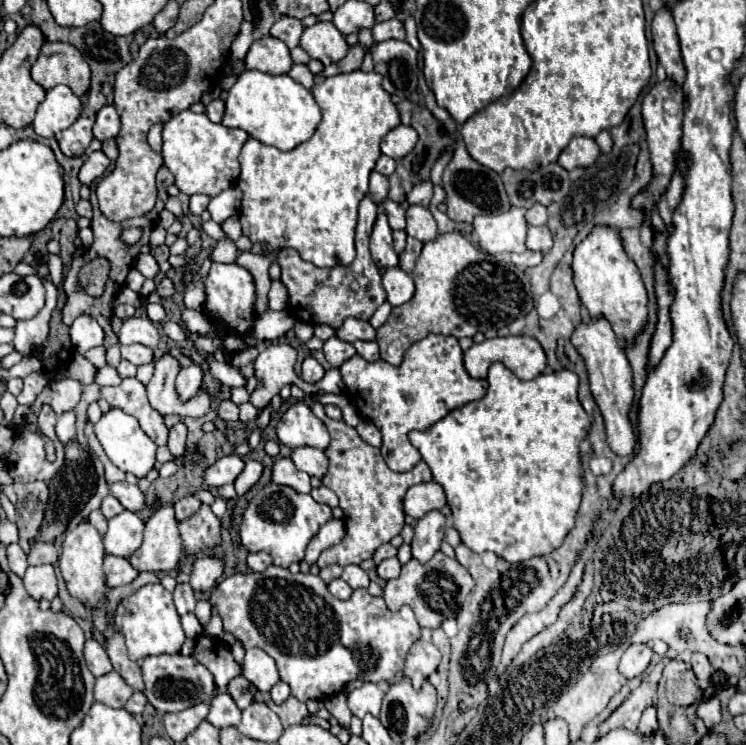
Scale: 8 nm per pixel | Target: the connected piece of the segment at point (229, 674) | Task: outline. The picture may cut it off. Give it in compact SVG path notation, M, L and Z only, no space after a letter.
M204 634L196 642L194 658L212 672L218 692L226 692L228 682L242 672L242 668L234 662L230 654L230 648L224 646L224 642L204 636Z

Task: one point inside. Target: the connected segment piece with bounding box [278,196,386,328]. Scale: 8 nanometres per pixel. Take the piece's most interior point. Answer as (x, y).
(317, 295)

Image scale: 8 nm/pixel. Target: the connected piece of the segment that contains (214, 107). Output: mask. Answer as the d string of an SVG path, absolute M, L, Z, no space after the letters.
M218 98L213 100L206 107L205 113L212 122L221 123L224 111L225 111L225 102L222 99Z

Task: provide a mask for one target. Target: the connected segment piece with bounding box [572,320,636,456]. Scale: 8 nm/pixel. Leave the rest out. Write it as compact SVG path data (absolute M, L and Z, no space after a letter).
M588 320L580 324L572 334L572 344L580 352L586 362L590 388L596 398L596 404L604 416L606 426L606 442L618 456L632 456L636 452L636 434L630 422L630 408L634 402L634 388L632 388L632 370L626 360L626 354L612 332L612 326L606 320Z

